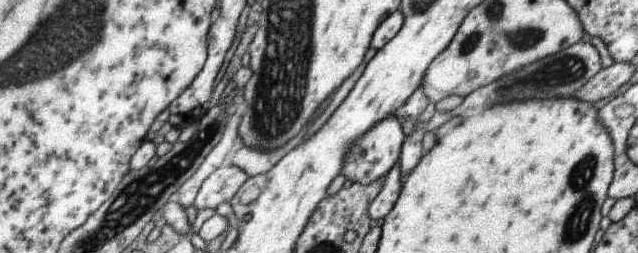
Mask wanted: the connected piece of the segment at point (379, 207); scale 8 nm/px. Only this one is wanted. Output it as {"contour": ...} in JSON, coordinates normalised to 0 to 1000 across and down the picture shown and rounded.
{"contour":[[[625,636],[616,652],[616,668],[610,676],[602,708],[600,739],[591,767],[591,779],[578,810],[577,846],[585,874],[594,874],[616,826],[625,763],[629,763],[629,696]]]}

